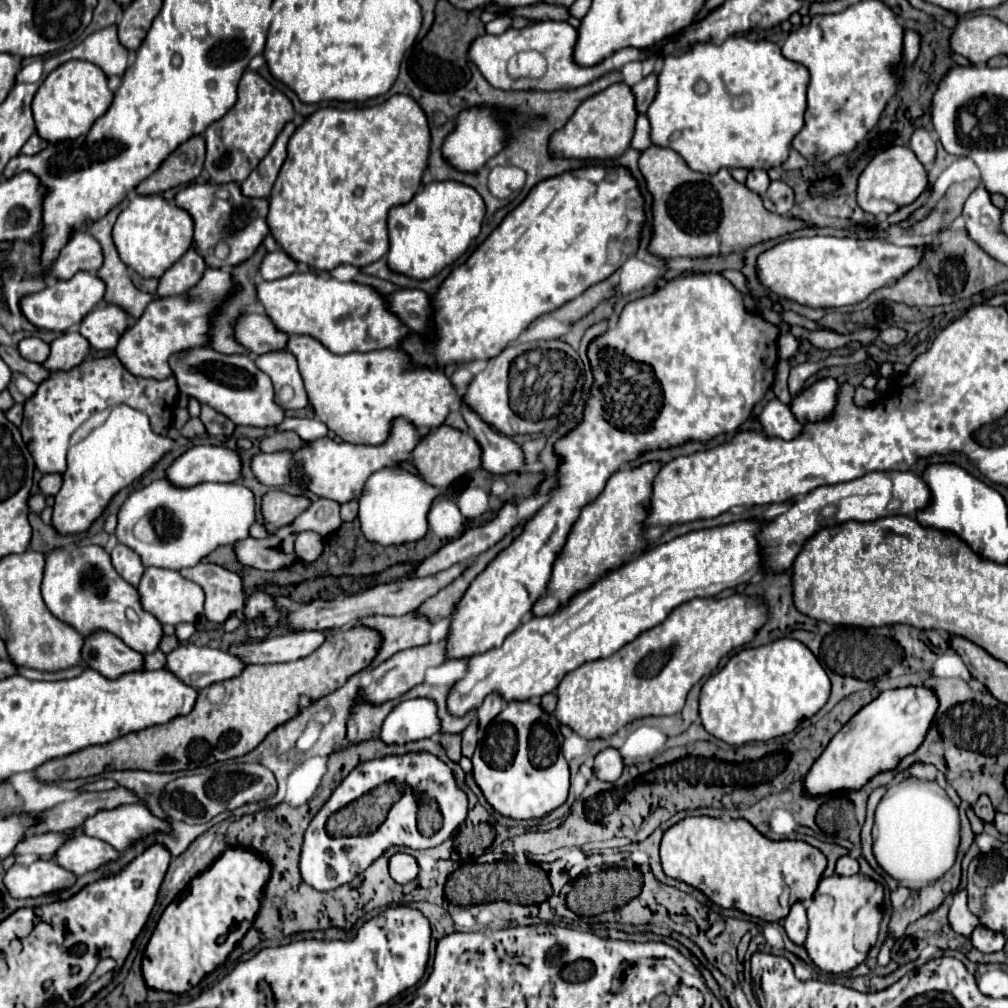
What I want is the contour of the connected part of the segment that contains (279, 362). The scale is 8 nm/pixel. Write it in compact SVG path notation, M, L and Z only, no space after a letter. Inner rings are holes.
M268 352L256 358L256 366L272 378L276 390L276 402L286 410L300 410L308 406L308 396L298 370L298 362L292 352Z

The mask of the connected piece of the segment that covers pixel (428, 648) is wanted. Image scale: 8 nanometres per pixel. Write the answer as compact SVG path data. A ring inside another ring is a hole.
M440 640L436 644L426 644L426 646L418 646L418 648L408 648L402 652L396 652L392 658L384 660L380 666L376 666L370 676L372 682L370 686L360 688L360 696L356 696L356 704L360 704L360 700L368 700L368 704L384 704L388 700L396 700L400 696L404 696L408 690L412 690L414 686L422 684L424 680L424 672L428 666L438 666L444 664L446 652L446 640Z

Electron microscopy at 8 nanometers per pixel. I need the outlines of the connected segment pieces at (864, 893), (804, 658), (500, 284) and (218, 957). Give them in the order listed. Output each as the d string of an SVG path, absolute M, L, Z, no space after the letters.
M864 874L822 878L808 906L808 938L804 948L812 962L830 974L846 974L864 962L870 948L876 944L882 920L882 886Z
M780 638L758 648L744 648L734 654L722 670L712 674L700 692L700 720L706 732L716 736L726 744L746 744L746 742L766 742L770 738L792 732L802 720L812 718L830 696L830 680L822 664L812 656L804 644L792 638Z
M582 166L542 180L472 252L472 256L452 270L452 274L442 282L438 294L432 296L432 306L436 308L434 320L438 324L436 342L424 344L410 334L400 346L412 356L412 362L430 368L498 356L508 342L516 340L520 332L530 326L532 320L560 308L568 300L580 296L586 288L614 274L626 258L638 250L644 220L644 198L638 180L624 166Z
M228 848L206 872L196 876L164 910L146 946L142 958L146 986L182 994L224 964L226 956L252 926L260 908L262 886L268 878L270 864L262 856L242 848Z

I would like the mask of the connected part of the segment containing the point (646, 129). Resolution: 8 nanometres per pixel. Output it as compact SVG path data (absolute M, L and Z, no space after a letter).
M640 114L638 116L638 120L636 120L636 132L634 132L634 138L632 138L632 148L636 148L636 150L646 150L650 144L652 144L652 140L650 140L650 124L648 124L648 116L646 114Z

